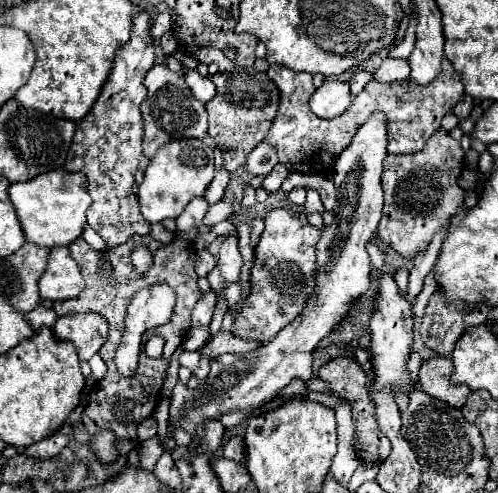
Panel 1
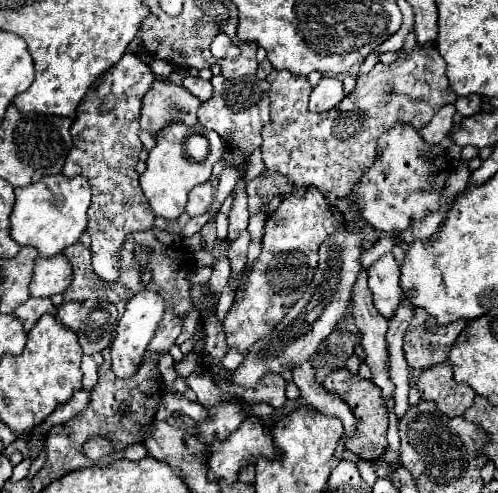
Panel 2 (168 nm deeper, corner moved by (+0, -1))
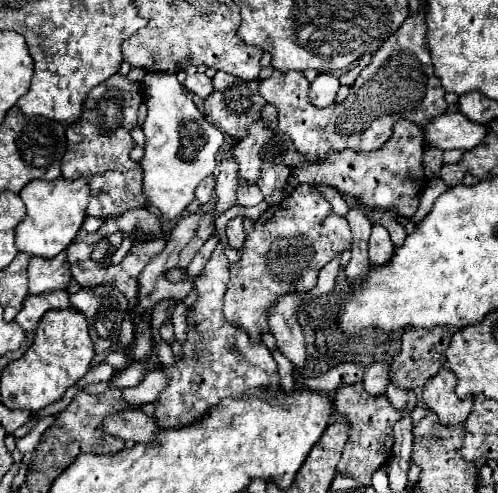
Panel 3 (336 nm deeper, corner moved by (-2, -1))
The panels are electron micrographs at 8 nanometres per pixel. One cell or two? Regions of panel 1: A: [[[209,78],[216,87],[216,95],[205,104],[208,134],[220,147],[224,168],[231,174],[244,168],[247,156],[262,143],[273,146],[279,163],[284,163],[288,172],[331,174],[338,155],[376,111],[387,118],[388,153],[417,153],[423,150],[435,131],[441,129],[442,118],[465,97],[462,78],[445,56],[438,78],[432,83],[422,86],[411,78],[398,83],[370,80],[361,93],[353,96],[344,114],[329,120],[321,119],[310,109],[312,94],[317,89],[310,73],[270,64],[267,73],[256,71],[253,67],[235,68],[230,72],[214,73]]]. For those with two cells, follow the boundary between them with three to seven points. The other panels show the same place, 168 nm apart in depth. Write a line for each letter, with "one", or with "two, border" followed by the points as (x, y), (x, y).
A: two, border (267, 73), (278, 89), (278, 105), (276, 113), (262, 140), (263, 142)

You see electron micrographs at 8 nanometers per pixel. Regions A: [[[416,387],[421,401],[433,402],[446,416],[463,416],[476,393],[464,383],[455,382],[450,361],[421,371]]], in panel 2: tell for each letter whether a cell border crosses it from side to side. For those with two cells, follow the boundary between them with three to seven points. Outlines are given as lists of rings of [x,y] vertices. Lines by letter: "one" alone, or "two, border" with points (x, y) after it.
A: one

